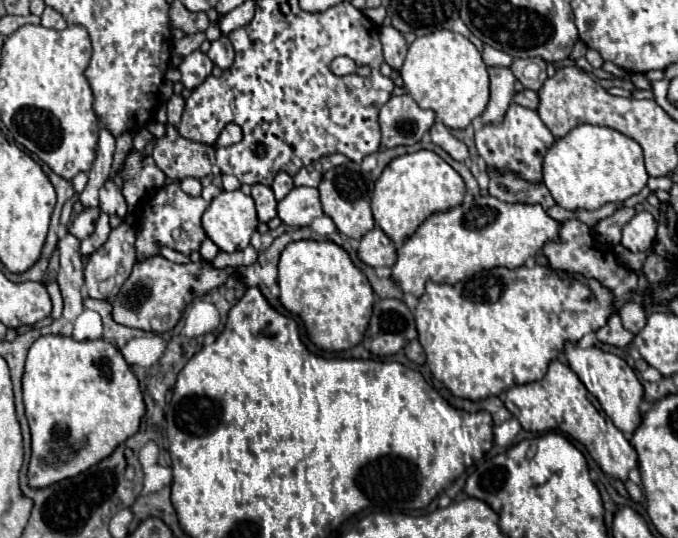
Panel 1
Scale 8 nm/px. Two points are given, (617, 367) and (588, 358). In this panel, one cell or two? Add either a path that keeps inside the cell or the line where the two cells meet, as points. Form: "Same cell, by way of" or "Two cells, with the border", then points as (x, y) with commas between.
Same cell, by way of (614, 371)

